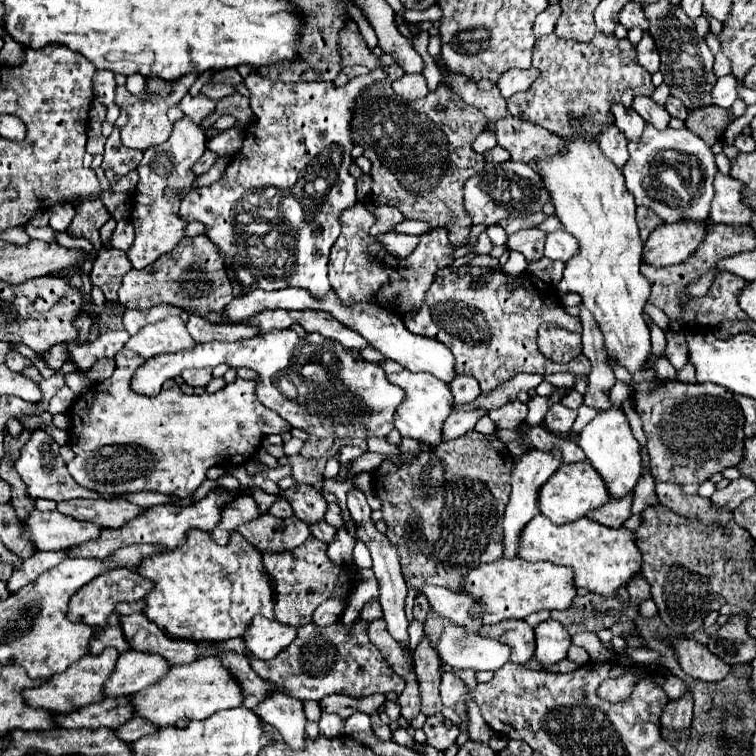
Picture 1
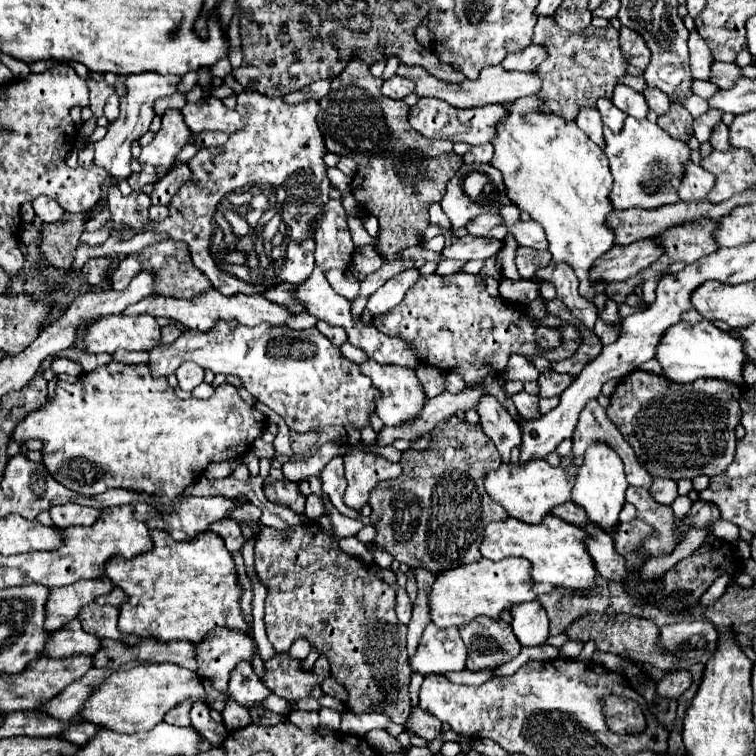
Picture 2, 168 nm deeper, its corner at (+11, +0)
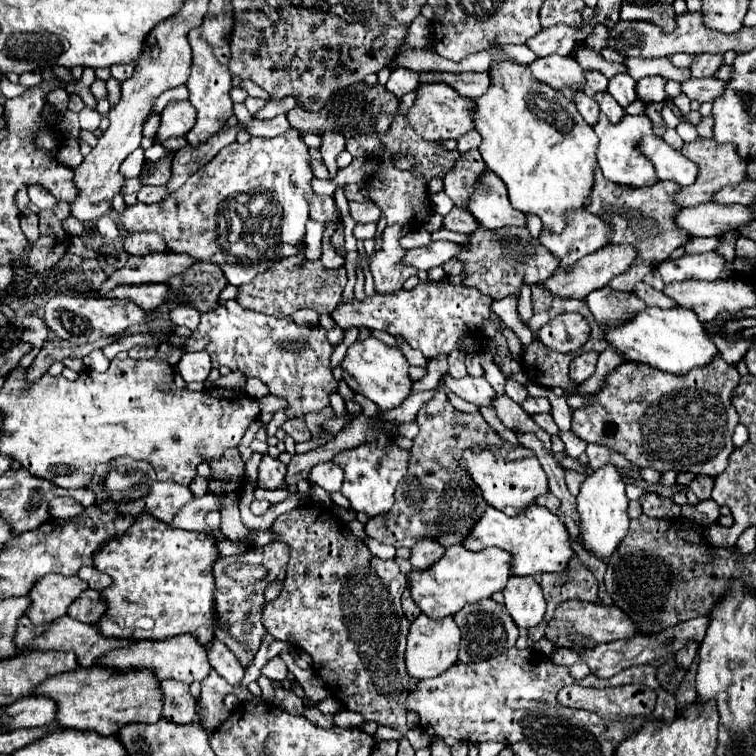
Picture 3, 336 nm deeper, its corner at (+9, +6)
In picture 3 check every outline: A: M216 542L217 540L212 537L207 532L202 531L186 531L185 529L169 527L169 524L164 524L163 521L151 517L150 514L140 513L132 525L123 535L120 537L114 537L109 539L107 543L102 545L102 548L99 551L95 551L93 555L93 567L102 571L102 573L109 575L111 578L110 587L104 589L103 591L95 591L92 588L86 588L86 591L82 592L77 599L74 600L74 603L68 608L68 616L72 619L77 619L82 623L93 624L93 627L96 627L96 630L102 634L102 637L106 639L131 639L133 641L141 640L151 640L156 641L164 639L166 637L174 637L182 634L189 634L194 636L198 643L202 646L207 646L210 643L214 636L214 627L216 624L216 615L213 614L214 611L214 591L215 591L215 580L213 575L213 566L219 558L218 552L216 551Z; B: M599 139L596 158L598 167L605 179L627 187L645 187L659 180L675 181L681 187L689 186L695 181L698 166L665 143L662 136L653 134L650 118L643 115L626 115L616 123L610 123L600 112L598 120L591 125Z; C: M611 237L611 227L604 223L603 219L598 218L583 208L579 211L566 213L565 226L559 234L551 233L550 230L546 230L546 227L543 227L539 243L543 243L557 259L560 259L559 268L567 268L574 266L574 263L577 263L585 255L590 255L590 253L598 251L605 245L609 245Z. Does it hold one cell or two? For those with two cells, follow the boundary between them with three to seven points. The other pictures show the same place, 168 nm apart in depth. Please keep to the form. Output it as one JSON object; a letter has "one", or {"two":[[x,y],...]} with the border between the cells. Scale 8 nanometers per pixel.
{"A":{"two":[[101,592],[100,597],[105,605],[105,609],[93,624]]},"B":{"two":[[652,134],[644,135],[637,142],[637,148],[653,167],[655,176],[659,179]]},"C":"one"}

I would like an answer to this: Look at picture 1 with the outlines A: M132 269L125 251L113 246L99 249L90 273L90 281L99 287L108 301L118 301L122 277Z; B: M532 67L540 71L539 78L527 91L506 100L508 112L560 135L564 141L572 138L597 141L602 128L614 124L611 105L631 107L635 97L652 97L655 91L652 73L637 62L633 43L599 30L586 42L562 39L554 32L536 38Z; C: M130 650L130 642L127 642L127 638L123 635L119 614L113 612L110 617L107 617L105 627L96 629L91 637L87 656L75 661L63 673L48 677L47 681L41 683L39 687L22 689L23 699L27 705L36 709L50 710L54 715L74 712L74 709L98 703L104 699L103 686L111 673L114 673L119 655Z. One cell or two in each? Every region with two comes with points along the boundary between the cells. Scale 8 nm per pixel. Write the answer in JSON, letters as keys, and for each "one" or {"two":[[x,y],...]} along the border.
{"A":"one","B":"one","C":{"two":[[89,654],[97,654],[105,647],[113,647],[119,654]]}}

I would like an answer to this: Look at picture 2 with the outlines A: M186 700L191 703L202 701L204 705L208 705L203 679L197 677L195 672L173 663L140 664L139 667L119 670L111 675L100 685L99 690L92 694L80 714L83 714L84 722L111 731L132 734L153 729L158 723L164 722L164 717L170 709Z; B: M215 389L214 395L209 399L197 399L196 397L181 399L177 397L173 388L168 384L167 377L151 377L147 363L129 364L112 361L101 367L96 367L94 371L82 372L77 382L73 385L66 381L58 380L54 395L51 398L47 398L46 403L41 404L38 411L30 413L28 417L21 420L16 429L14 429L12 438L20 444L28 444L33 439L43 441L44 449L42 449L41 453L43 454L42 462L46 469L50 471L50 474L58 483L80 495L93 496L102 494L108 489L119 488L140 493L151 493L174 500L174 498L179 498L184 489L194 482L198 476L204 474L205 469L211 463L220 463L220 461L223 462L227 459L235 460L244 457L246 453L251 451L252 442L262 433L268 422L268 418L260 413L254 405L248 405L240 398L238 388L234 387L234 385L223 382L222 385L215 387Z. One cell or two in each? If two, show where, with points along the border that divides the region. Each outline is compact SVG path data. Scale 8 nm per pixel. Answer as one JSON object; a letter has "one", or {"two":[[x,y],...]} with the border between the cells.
{"A":"one","B":"one"}

